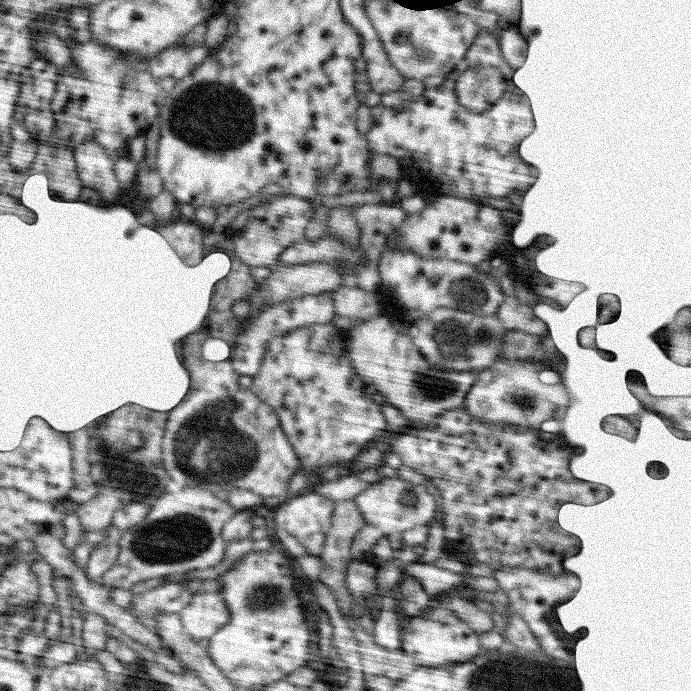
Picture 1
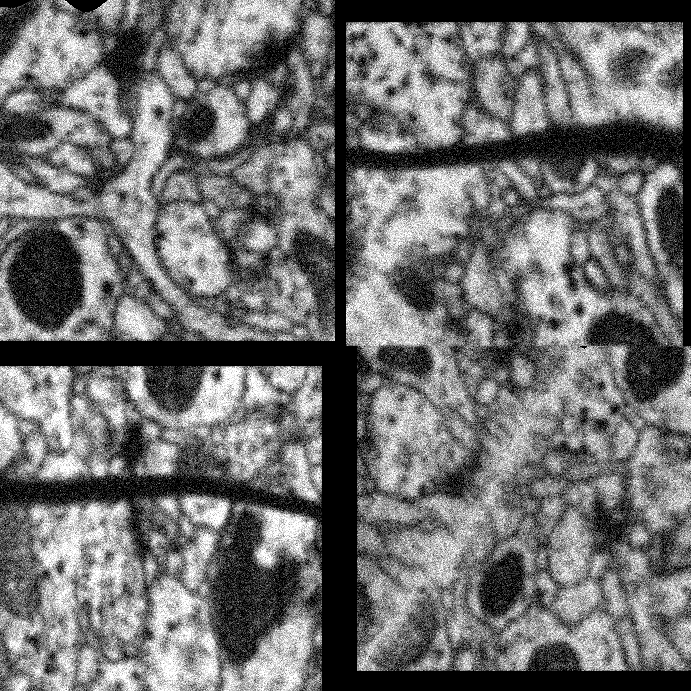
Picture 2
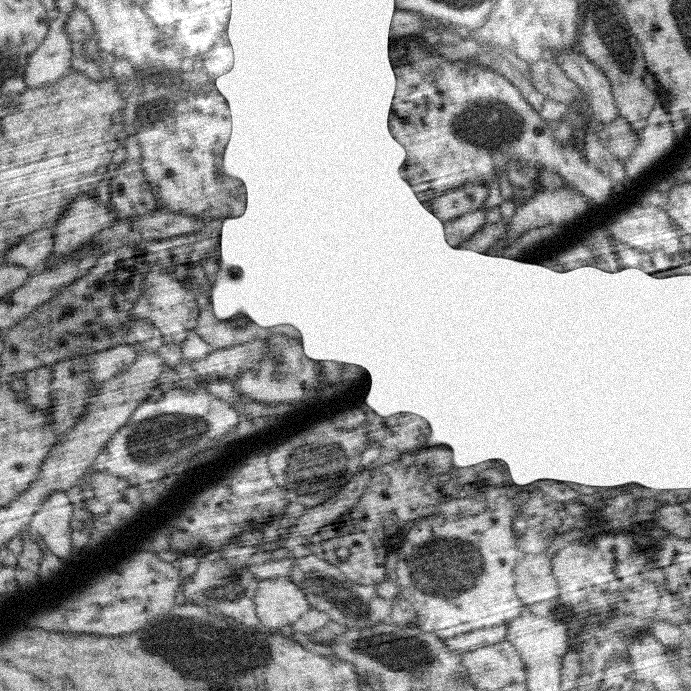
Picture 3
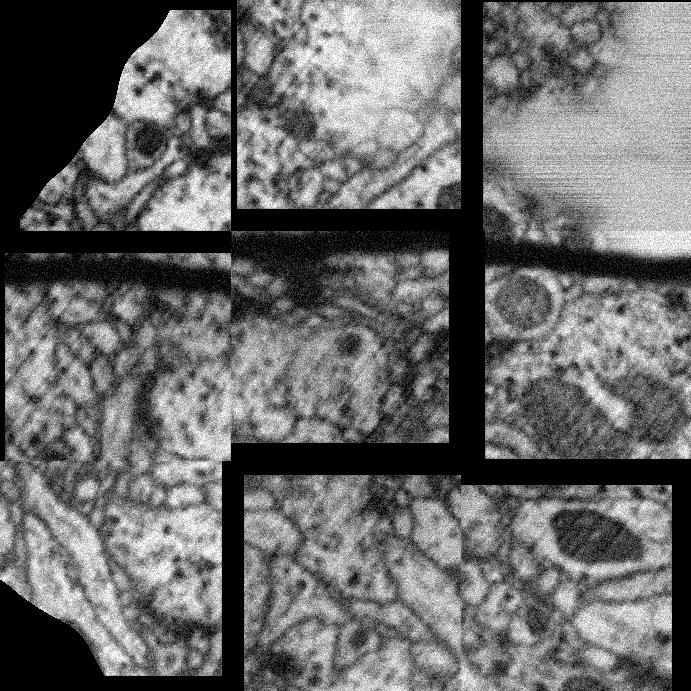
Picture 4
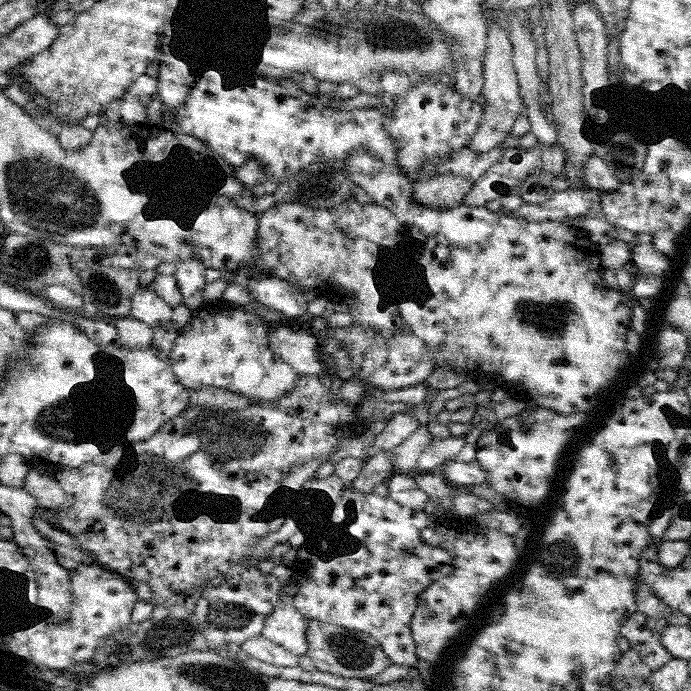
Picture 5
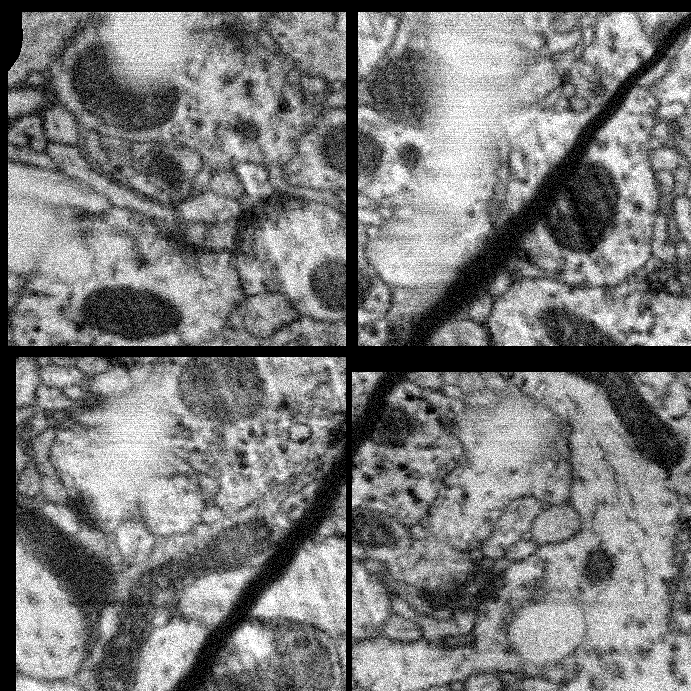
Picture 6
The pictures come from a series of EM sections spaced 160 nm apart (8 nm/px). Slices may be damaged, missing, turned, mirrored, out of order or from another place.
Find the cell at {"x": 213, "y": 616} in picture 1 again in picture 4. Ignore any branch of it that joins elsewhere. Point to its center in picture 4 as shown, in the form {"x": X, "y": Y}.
{"x": 399, "y": 128}

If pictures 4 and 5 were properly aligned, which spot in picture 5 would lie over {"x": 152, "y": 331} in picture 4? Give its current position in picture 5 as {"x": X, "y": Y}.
{"x": 614, "y": 317}

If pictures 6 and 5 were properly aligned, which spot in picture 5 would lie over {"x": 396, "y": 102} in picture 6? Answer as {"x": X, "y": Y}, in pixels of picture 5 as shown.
{"x": 318, "y": 198}

